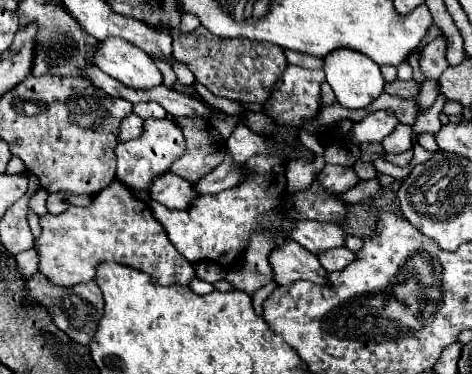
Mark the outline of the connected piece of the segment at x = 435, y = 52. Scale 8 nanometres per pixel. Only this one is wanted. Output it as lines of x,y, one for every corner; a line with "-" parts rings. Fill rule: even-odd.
436,38
420,50
420,72
428,80
438,82
440,76
444,74
444,68
448,68
448,64
444,60
444,52
446,52
444,38

